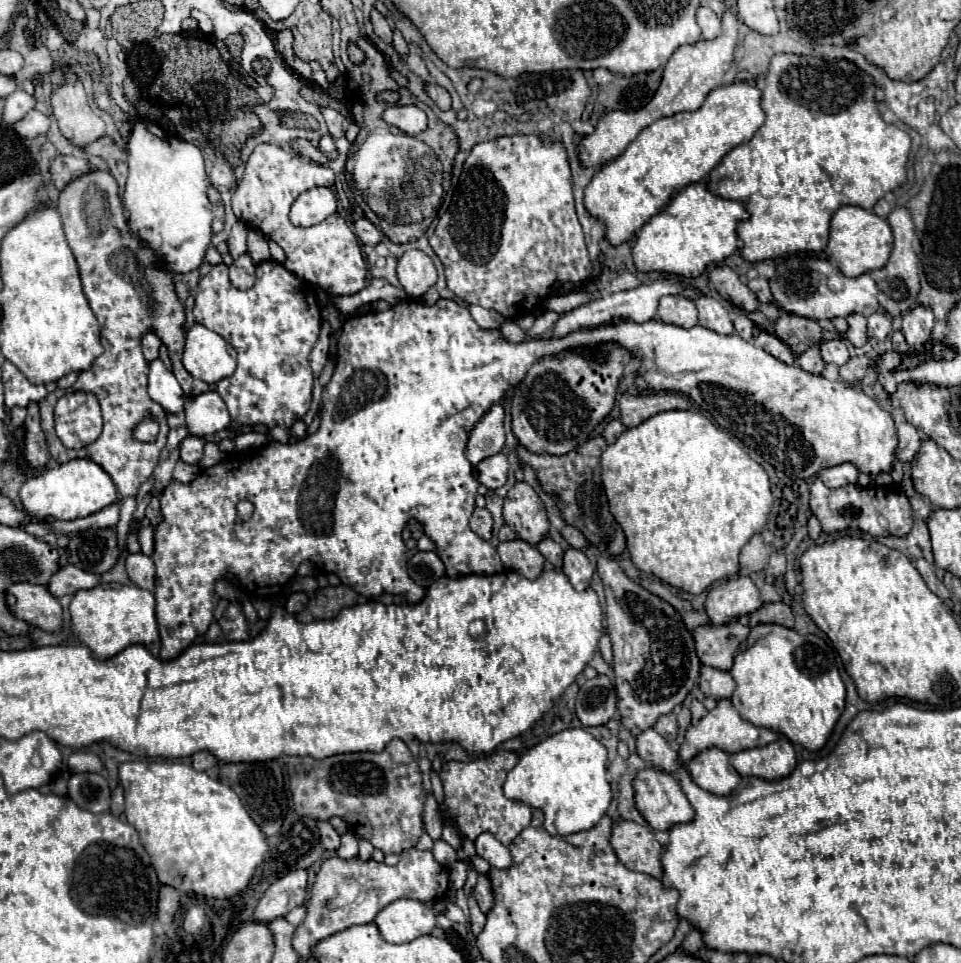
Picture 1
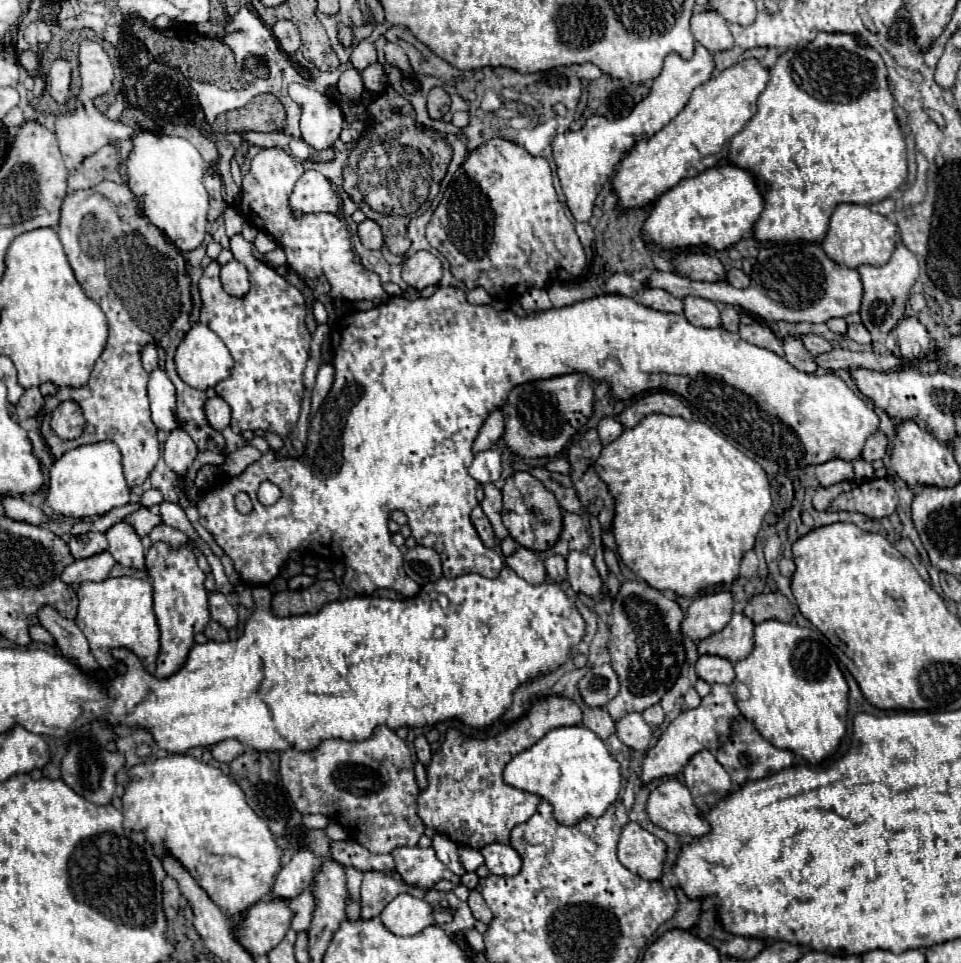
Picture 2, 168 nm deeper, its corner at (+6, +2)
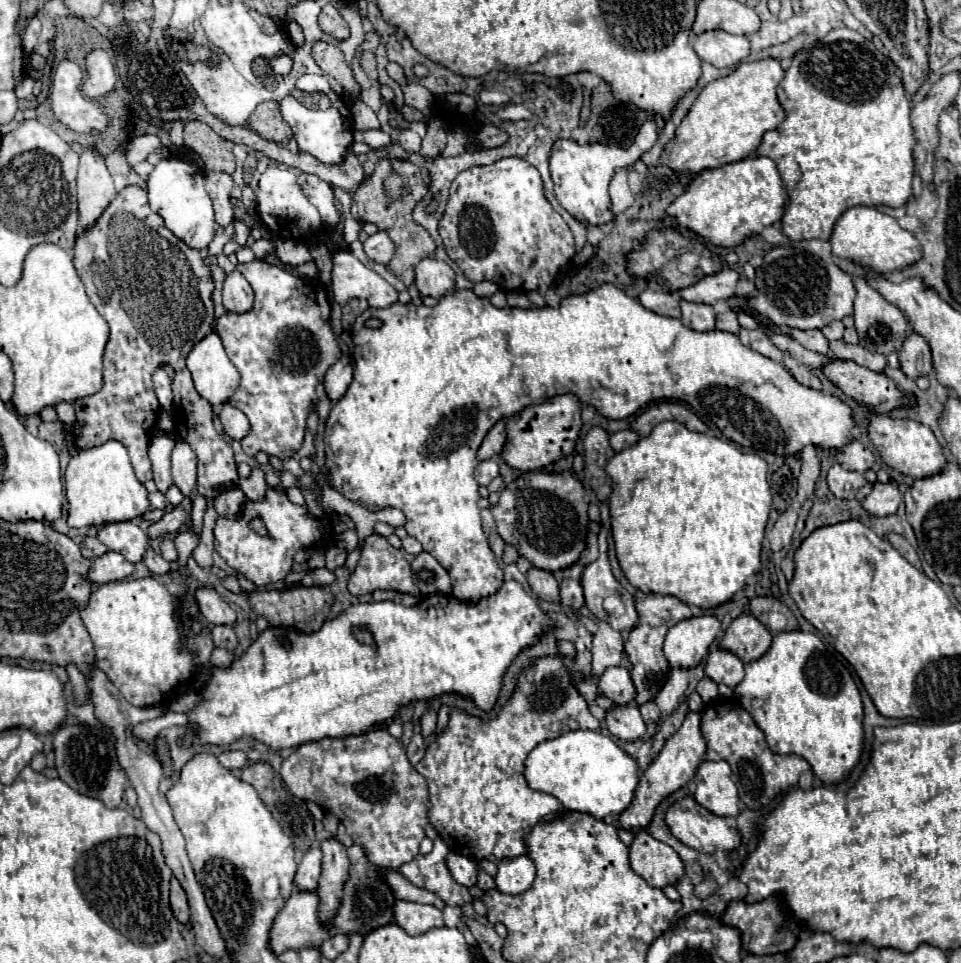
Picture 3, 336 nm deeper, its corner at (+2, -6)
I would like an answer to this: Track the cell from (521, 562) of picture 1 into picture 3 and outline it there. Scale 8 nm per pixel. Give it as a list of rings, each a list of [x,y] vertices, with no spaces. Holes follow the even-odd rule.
[[[532,567],[528,573],[526,573],[526,579],[532,587],[532,591],[544,599],[544,601],[552,601],[552,603],[558,603],[560,601],[560,595],[558,595],[558,581],[556,577],[550,573],[550,571],[544,571],[544,569],[538,569],[538,567]]]

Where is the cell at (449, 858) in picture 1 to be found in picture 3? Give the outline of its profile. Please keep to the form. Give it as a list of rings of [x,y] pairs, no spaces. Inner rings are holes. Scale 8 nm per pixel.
[[[450,853],[448,855],[448,867],[450,867],[452,877],[460,885],[464,885],[464,887],[476,885],[476,881],[478,881],[478,869],[476,869],[472,859],[468,859],[464,855],[458,855],[458,853]]]

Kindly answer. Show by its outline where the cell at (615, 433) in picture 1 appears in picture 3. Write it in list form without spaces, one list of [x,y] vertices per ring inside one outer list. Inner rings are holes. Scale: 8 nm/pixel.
[[[628,429],[628,431],[618,431],[618,433],[614,433],[614,435],[610,437],[610,445],[612,445],[614,451],[622,451],[622,449],[626,449],[626,447],[636,445],[638,439],[640,439],[640,435],[638,435],[636,431],[632,431],[632,429]]]

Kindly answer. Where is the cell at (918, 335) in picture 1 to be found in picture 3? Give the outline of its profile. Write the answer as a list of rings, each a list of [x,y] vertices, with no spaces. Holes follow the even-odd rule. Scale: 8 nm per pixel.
[[[910,333],[904,341],[900,353],[900,367],[908,379],[918,379],[932,371],[932,355],[930,347],[918,333]]]

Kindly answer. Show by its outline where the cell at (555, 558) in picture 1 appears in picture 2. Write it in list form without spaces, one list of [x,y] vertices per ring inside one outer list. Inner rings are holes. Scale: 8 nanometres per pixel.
[[[550,555],[546,557],[546,571],[548,571],[548,577],[556,583],[562,583],[566,579],[566,561],[564,557],[560,555]]]

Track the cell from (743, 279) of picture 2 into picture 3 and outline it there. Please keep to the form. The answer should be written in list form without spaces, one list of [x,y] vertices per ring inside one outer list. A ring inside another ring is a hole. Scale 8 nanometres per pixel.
[[[722,269],[714,275],[702,277],[696,285],[690,285],[678,293],[686,301],[714,305],[720,299],[730,299],[736,293],[736,283],[738,283],[738,273],[734,269]]]

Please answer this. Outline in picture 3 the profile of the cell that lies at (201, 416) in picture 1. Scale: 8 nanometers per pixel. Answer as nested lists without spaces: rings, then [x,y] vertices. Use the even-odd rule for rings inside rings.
[[[226,403],[226,405],[222,407],[222,411],[220,411],[218,417],[220,417],[222,425],[224,425],[224,431],[226,431],[232,439],[242,441],[242,439],[250,433],[250,421],[248,421],[248,417],[246,417],[240,409],[232,407],[230,403]]]

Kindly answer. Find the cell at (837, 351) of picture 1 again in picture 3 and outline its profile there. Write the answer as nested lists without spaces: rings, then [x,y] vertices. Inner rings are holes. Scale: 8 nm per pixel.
[[[790,329],[790,335],[806,349],[828,355],[828,339],[822,335],[820,329]]]

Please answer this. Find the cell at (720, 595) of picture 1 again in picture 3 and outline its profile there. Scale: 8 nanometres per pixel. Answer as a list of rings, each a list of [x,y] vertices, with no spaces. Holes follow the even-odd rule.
[[[714,615],[692,617],[668,629],[664,639],[664,655],[672,669],[692,669],[708,655],[712,641],[720,631],[720,621]]]

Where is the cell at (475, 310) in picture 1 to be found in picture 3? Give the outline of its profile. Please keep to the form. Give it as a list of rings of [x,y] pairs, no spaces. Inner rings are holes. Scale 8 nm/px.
[[[480,281],[474,285],[474,293],[478,297],[492,297],[496,291],[500,291],[500,285],[496,285],[492,281]]]

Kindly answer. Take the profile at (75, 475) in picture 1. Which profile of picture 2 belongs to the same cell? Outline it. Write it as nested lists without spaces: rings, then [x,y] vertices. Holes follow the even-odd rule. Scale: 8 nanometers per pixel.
[[[110,441],[76,447],[64,453],[50,469],[46,503],[58,515],[74,517],[74,519],[104,515],[114,507],[126,505],[128,501],[130,501],[130,491],[122,475],[120,451]]]

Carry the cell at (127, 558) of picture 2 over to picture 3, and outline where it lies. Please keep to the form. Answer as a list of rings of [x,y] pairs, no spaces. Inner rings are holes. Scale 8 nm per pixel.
[[[132,521],[126,523],[104,523],[96,537],[112,551],[122,553],[128,561],[138,563],[144,557],[144,549],[148,547],[146,533]]]

